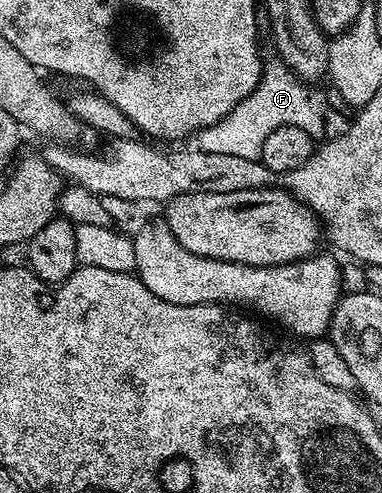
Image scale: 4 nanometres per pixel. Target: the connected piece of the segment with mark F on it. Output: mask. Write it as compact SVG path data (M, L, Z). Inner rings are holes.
M280 60L266 61L259 84L243 101L235 104L221 120L196 135L196 145L203 152L219 152L226 156L244 156L246 160L258 160L263 152L267 136L275 128L290 126L303 128L314 140L326 137L325 125L329 122L329 106L325 94L316 85L303 81Z

